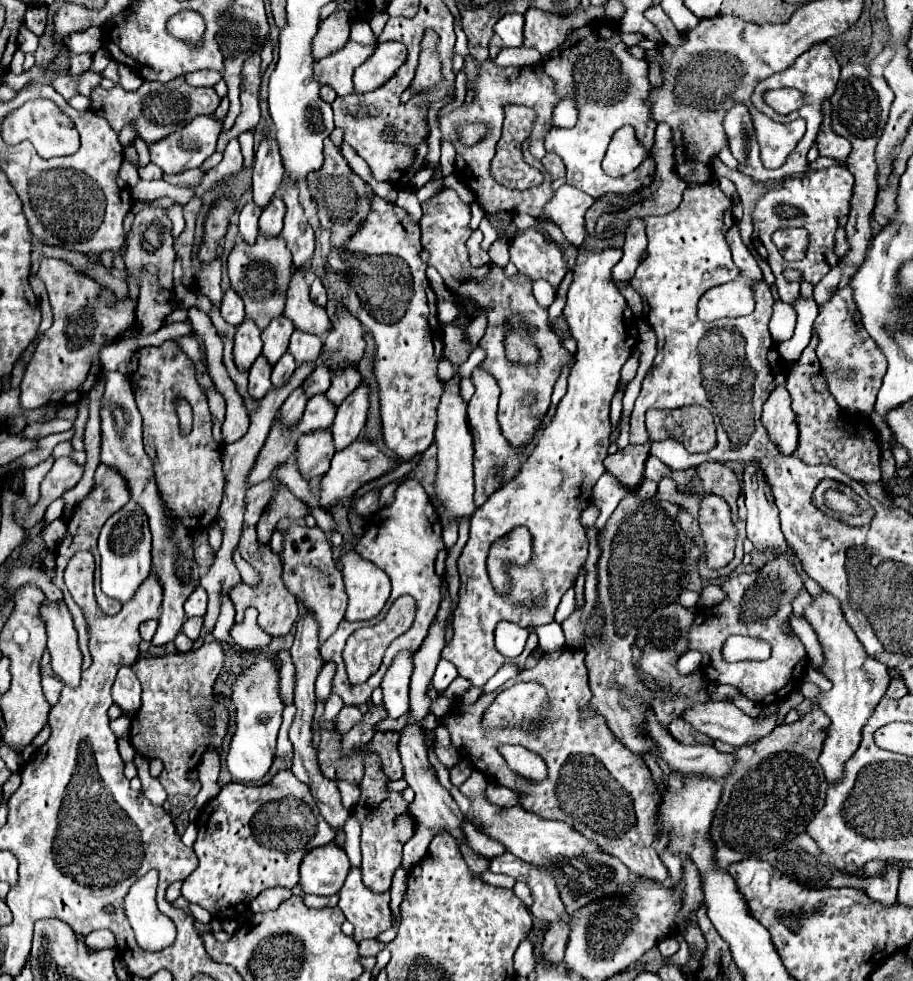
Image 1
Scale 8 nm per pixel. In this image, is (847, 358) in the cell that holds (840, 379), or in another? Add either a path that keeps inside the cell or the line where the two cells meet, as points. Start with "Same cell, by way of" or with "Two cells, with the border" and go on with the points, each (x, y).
Same cell, by way of (845, 369)

